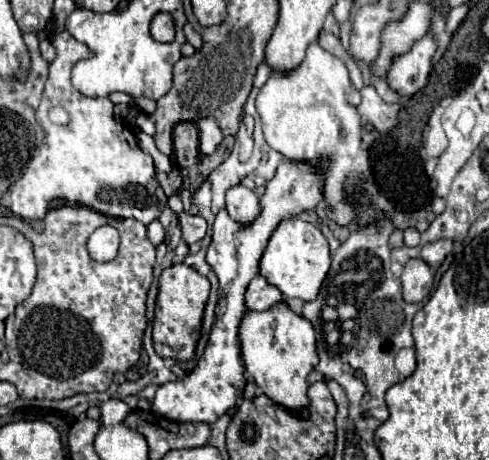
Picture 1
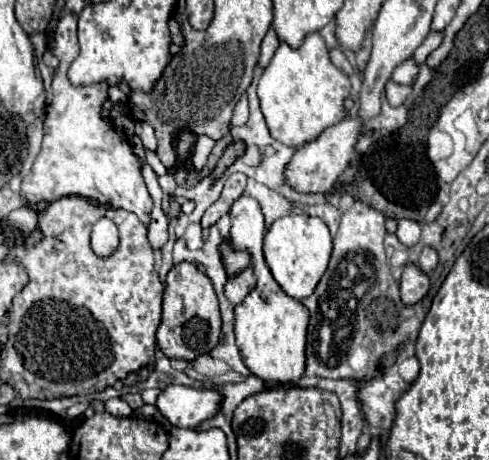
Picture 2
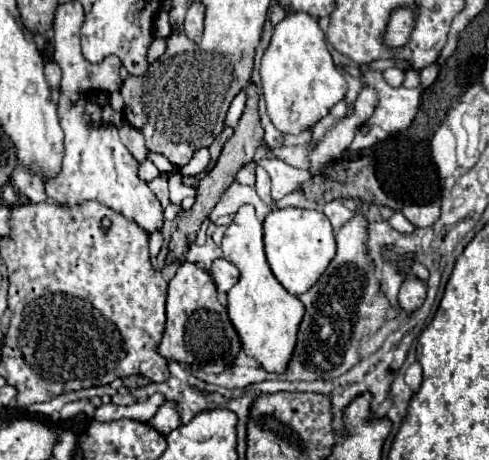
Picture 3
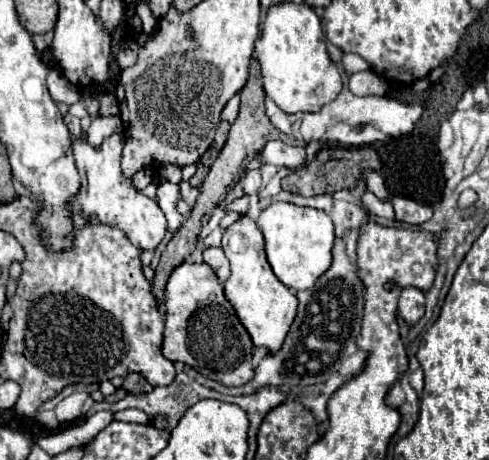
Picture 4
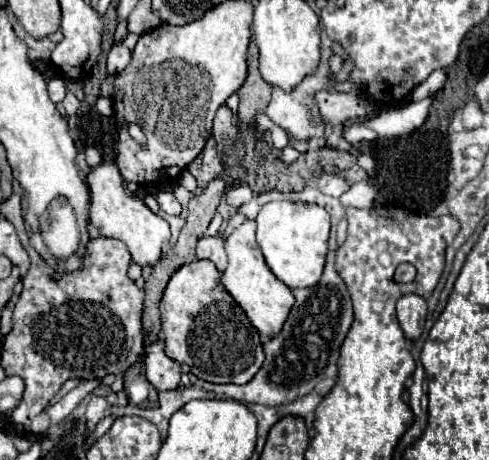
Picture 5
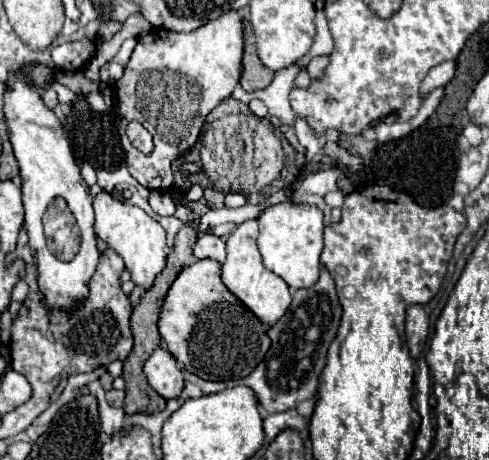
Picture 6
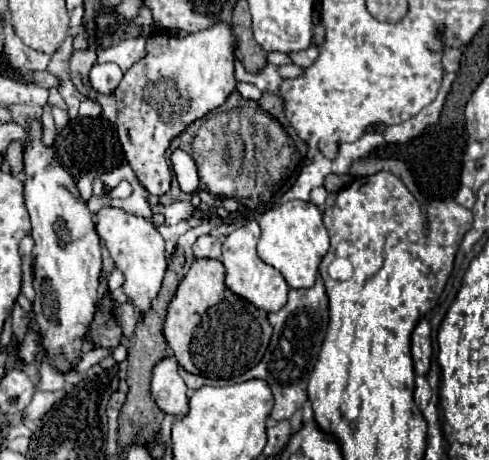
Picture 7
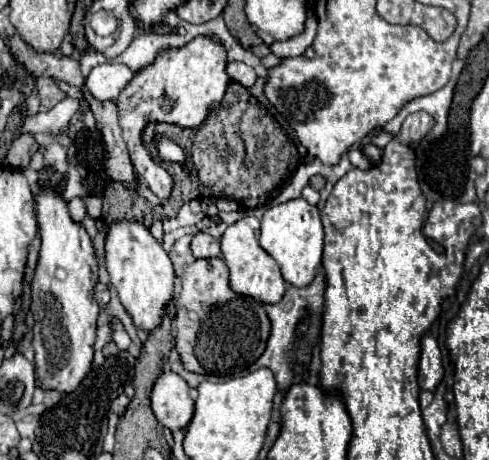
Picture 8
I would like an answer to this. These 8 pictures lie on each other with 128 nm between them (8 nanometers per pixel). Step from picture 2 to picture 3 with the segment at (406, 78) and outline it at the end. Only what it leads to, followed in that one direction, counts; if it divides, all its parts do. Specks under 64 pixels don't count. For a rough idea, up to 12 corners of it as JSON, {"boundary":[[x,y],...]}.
{"boundary":[[400,68],[384,70],[390,86],[402,86],[404,72]]}

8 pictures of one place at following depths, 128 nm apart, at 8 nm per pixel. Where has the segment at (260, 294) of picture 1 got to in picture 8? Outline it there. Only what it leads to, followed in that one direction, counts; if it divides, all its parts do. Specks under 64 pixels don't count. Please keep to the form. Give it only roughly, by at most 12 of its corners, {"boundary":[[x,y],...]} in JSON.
{"boundary":[[198,232],[192,238],[194,258],[220,256],[220,240]]}

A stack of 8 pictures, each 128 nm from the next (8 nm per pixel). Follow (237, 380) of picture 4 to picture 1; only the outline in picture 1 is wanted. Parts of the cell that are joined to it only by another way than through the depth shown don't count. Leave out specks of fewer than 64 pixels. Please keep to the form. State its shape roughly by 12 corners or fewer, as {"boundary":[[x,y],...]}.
{"boundary":[[162,270],[152,320],[162,358],[192,360],[210,282]]}

